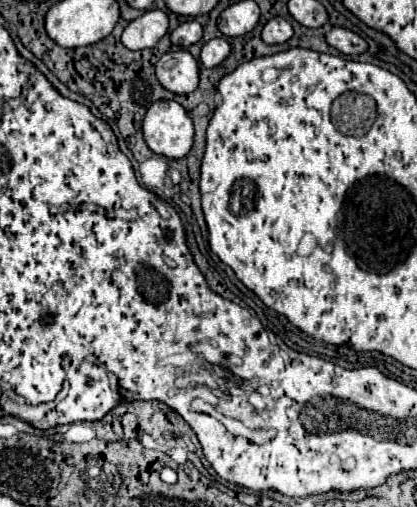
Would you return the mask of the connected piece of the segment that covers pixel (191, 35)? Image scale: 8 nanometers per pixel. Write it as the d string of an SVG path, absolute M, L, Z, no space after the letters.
M189 20L189 22L183 22L181 26L177 26L173 32L171 32L171 42L179 48L187 48L195 42L199 42L203 36L203 28L199 22L195 20Z

